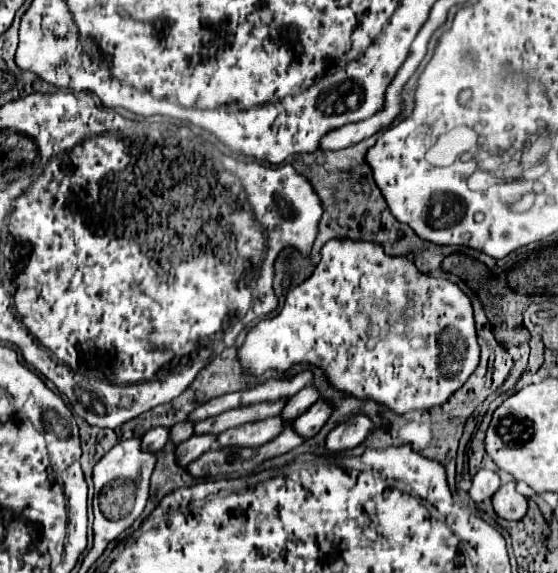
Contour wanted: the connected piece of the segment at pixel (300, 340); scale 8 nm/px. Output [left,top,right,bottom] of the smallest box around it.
[237,241,479,415]

